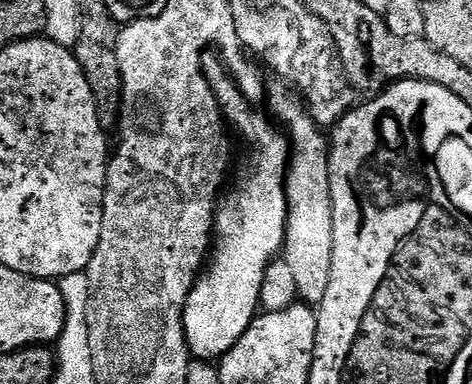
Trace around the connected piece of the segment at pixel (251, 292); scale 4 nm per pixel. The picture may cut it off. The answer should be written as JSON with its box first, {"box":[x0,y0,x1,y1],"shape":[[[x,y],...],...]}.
{"box":[184,54,290,361],"shape":[[[221,54],[203,55],[202,72],[210,83],[210,94],[217,110],[219,107],[223,111],[221,114],[225,122],[233,130],[234,127],[238,130],[239,137],[246,142],[246,147],[250,150],[238,171],[234,188],[231,191],[229,188],[221,196],[218,210],[214,212],[214,237],[208,262],[194,283],[184,309],[184,333],[191,356],[194,359],[218,361],[234,348],[243,333],[249,329],[251,321],[259,314],[260,285],[264,285],[264,273],[268,265],[279,258],[286,241],[286,169],[290,161],[290,141],[269,114],[261,115],[259,108],[246,100],[234,80],[231,68],[226,66]]]}

